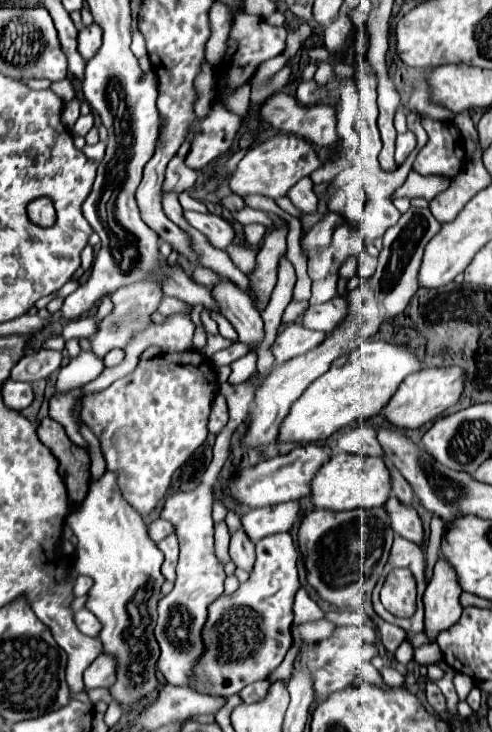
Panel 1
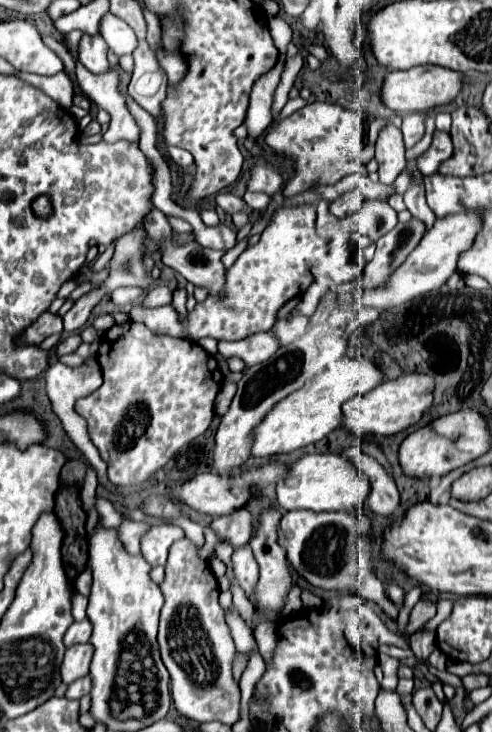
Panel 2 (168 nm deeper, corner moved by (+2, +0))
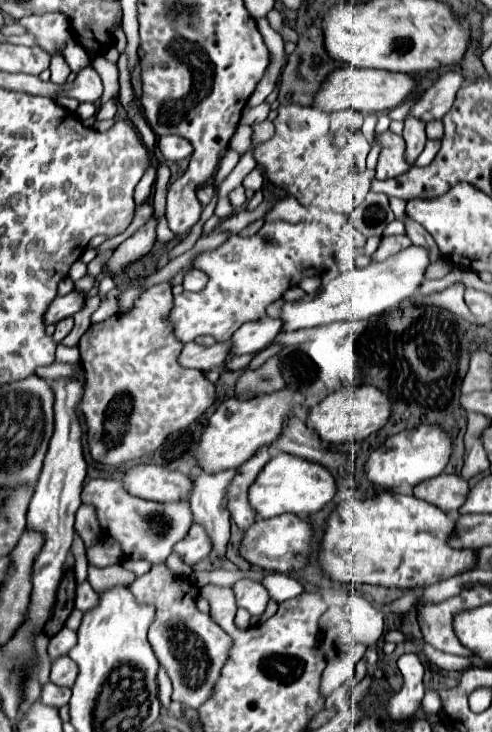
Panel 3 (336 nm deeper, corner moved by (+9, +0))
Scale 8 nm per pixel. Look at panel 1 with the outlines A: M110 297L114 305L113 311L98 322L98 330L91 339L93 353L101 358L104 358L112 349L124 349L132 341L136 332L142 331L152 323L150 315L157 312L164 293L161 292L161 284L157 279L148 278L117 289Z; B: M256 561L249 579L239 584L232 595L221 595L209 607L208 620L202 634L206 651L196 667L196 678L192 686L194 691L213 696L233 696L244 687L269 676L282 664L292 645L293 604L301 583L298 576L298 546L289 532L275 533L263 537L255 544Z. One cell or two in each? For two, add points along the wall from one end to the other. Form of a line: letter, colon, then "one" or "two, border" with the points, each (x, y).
A: one
B: one

